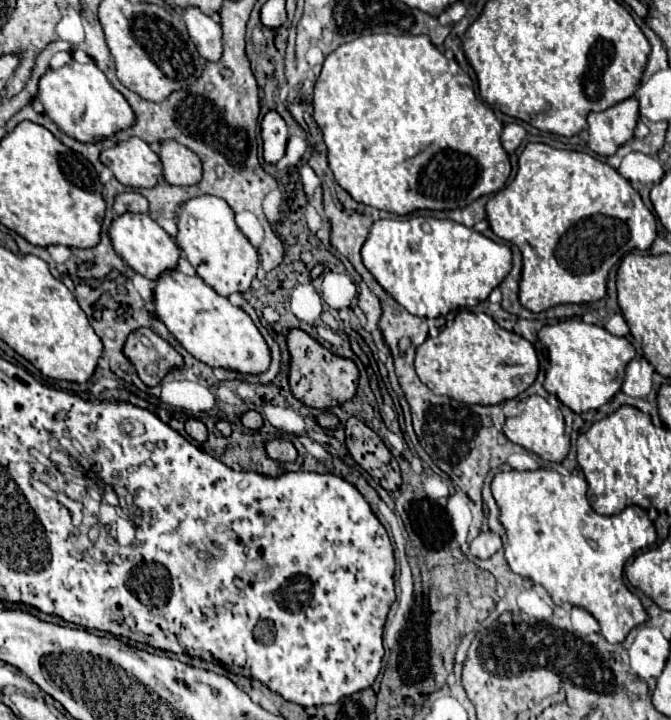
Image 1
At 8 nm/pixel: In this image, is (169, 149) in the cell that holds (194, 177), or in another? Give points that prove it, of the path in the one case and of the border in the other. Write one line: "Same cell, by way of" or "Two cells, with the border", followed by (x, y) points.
Same cell, by way of (180, 167)

